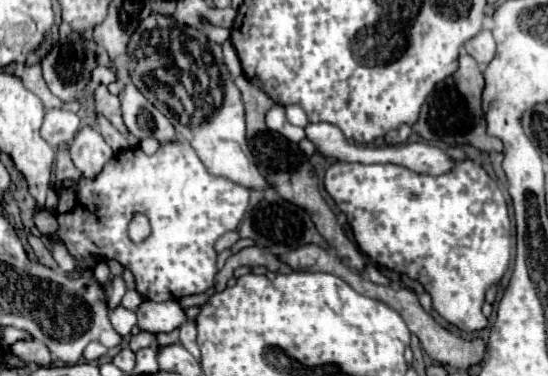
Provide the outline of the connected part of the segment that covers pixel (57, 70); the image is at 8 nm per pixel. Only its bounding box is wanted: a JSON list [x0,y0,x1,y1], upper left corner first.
[41,35,97,101]

